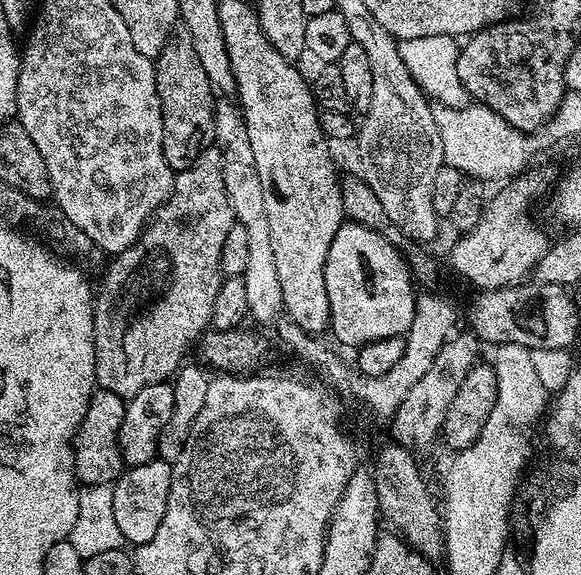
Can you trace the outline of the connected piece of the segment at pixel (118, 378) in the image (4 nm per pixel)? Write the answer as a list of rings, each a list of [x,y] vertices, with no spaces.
[[[216,151],[205,154],[201,160],[196,161],[191,167],[180,170],[172,178],[171,192],[168,200],[154,214],[153,220],[141,233],[136,244],[127,247],[127,251],[116,254],[113,261],[105,271],[105,278],[101,281],[101,289],[96,290],[93,303],[93,334],[95,335],[95,375],[97,385],[100,388],[111,391],[115,395],[126,399],[139,395],[143,387],[151,387],[160,381],[169,381],[182,365],[186,364],[189,352],[194,352],[195,346],[200,342],[203,334],[210,328],[213,320],[213,308],[215,307],[215,295],[219,295],[219,287],[223,280],[221,272],[221,256],[223,255],[223,243],[227,240],[227,231],[235,223],[231,199],[227,195],[227,183],[223,183],[223,167],[221,166],[221,155]]]

